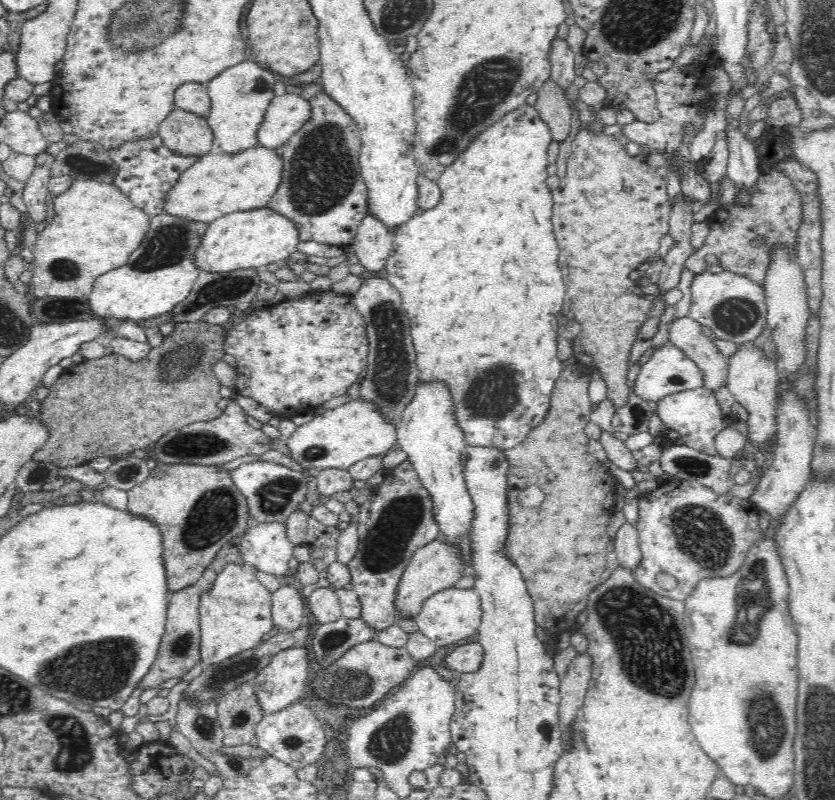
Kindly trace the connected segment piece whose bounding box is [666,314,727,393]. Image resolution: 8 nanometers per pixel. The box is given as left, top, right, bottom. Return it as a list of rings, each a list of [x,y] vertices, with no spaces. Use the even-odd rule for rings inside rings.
[[[676,315],[666,322],[669,341],[680,347],[702,371],[704,371],[704,387],[714,390],[725,386],[727,364],[725,356],[719,353],[711,337],[702,331],[703,326],[688,315]]]

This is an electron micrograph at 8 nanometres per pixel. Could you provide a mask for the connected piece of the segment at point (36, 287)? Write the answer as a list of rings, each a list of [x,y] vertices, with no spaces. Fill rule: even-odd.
[[[74,179],[64,192],[54,197],[54,218],[48,227],[40,234],[36,244],[32,246],[34,267],[30,278],[29,293],[36,298],[52,296],[60,299],[83,299],[86,290],[91,289],[91,282],[96,275],[104,271],[125,265],[128,256],[136,250],[136,246],[145,238],[144,234],[149,225],[151,216],[136,206],[113,183],[104,183],[96,180]]]

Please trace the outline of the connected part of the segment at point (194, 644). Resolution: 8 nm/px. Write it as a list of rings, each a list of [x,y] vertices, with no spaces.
[[[202,583],[188,586],[178,592],[170,593],[167,598],[166,620],[164,621],[164,632],[157,648],[156,658],[142,676],[142,680],[136,684],[136,689],[156,689],[164,682],[172,678],[184,678],[184,676],[200,662],[199,642],[200,629],[197,622],[197,594]]]

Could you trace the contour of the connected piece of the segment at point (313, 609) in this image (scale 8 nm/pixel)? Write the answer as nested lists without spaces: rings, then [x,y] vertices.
[[[318,587],[306,598],[306,606],[316,625],[328,624],[341,617],[341,606],[334,589]]]

